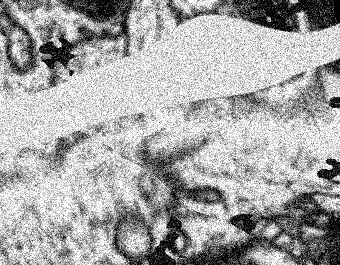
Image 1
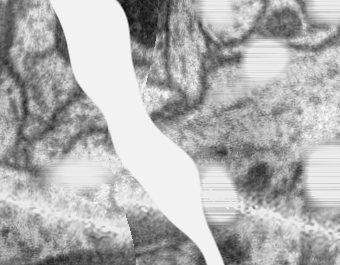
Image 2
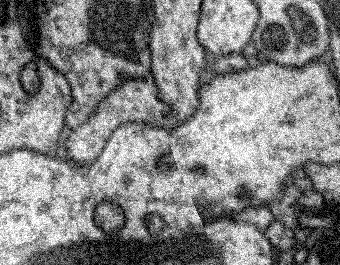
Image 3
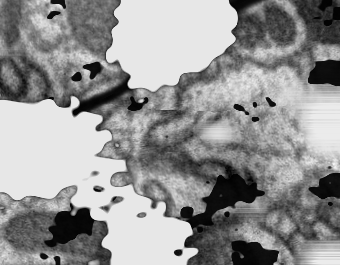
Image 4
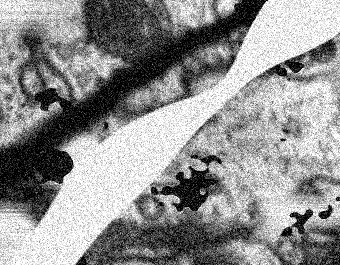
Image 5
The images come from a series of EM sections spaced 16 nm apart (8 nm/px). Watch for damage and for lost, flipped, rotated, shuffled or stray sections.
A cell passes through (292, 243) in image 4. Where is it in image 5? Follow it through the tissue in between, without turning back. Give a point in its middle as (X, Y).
(294, 255)

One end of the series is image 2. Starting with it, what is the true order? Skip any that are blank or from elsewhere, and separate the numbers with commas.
2, 3, 5, 1, 4

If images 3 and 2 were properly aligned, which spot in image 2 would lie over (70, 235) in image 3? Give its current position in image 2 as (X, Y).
(59, 249)

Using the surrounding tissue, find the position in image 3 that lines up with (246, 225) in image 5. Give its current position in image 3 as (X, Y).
(232, 206)

